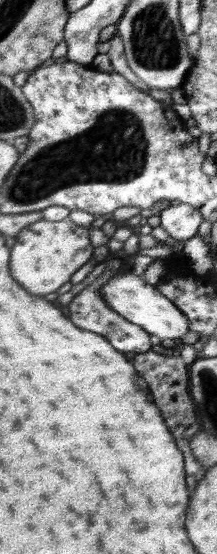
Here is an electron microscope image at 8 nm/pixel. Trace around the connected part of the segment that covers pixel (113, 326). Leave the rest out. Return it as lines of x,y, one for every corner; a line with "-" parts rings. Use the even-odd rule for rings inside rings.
106,268
105,272
96,281
76,295
68,305
69,318
74,326
106,337
106,340
109,340
110,344
118,352
134,352
137,355
152,348
150,343
151,334
138,325
132,325
129,320
114,312
101,296
101,286
108,283
110,279
116,278
117,272
118,270
113,270
113,268

